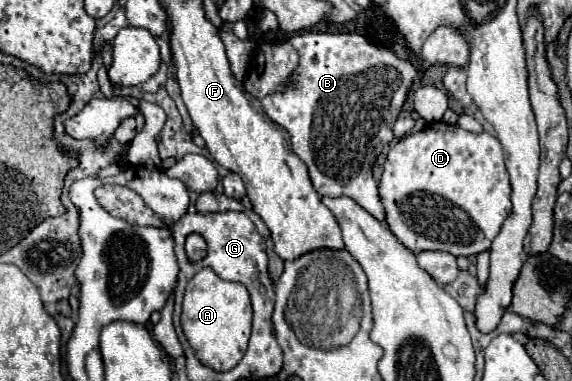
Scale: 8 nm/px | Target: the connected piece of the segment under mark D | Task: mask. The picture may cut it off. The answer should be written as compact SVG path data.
M428 125L420 133L402 137L390 151L380 179L380 199L386 209L386 225L410 251L420 253L426 249L448 251L452 255L478 255L490 249L492 239L498 235L504 219L508 217L510 181L504 167L504 151L496 137L490 133L470 133L458 125Z

